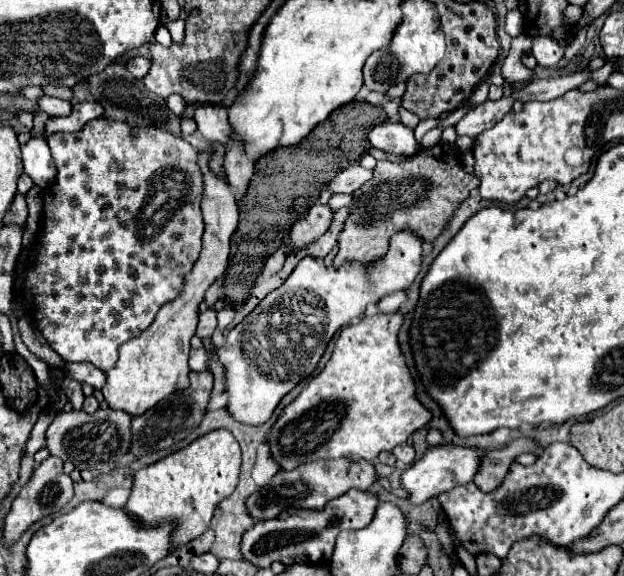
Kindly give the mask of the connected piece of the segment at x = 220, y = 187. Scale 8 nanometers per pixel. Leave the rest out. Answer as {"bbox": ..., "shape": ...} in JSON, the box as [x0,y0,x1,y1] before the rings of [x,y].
{"bbox":[102,151,238,415],"shape":[[[200,151],[200,167],[204,171],[204,197],[202,197],[202,213],[204,213],[204,249],[194,263],[192,271],[186,277],[184,289],[178,299],[160,307],[154,323],[142,331],[132,341],[120,347],[118,363],[106,373],[108,381],[102,387],[102,393],[110,405],[110,409],[122,409],[130,415],[142,415],[150,407],[154,407],[164,397],[172,395],[174,391],[188,387],[188,353],[190,353],[190,339],[196,333],[198,325],[198,305],[204,299],[206,289],[224,275],[230,257],[230,237],[238,227],[238,205],[236,197],[230,187],[218,179],[208,169],[210,151]]]}

